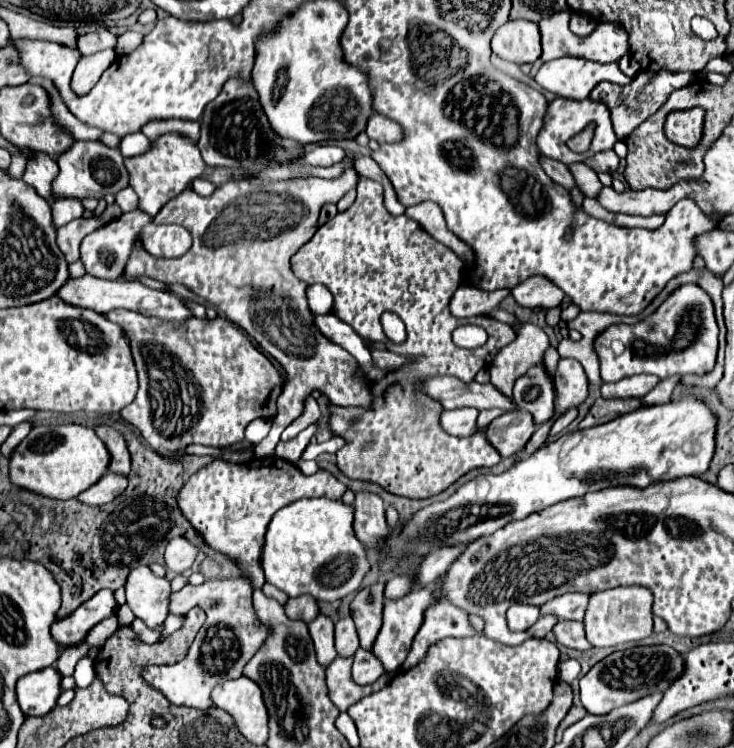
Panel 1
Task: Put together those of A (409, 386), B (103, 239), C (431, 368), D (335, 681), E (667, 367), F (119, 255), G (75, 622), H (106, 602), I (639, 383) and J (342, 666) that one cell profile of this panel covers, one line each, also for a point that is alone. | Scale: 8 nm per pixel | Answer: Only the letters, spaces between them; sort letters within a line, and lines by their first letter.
A C
B F
D J
E
G H
I

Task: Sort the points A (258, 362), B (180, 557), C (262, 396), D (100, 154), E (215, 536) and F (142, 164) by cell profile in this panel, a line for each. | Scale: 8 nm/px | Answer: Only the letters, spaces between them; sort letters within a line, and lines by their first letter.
A C
B
D
E
F

